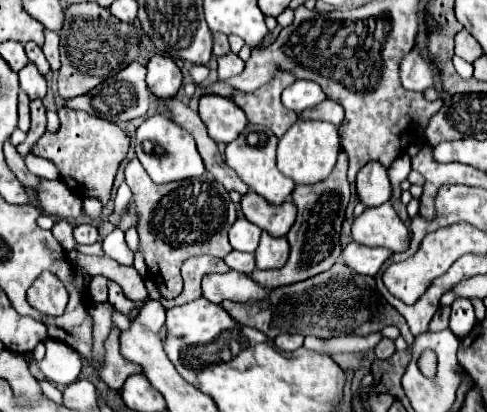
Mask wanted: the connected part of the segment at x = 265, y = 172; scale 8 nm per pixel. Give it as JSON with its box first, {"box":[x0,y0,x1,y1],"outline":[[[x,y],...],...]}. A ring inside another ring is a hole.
{"box":[226,126,296,206],"outline":[[[264,126],[246,128],[234,142],[230,142],[230,144],[226,146],[226,164],[240,176],[240,180],[242,180],[244,184],[248,184],[250,190],[254,190],[256,194],[264,196],[270,204],[276,204],[276,206],[278,206],[278,204],[286,202],[286,198],[292,194],[292,190],[294,190],[296,184],[294,184],[292,180],[288,180],[288,178],[276,168],[276,144],[278,144],[278,138],[276,138],[268,128],[264,128]],[[250,132],[266,132],[266,136],[268,136],[266,146],[262,146],[262,148],[250,146],[250,144],[246,142],[246,136],[248,136]]]}

